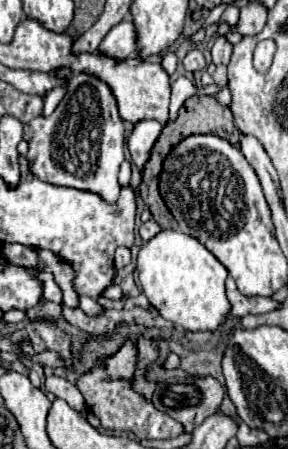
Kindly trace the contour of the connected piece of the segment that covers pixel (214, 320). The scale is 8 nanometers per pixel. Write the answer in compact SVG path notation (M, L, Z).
M160 231L138 253L138 279L150 305L186 331L216 331L230 313L224 293L226 267L194 237L180 231Z

